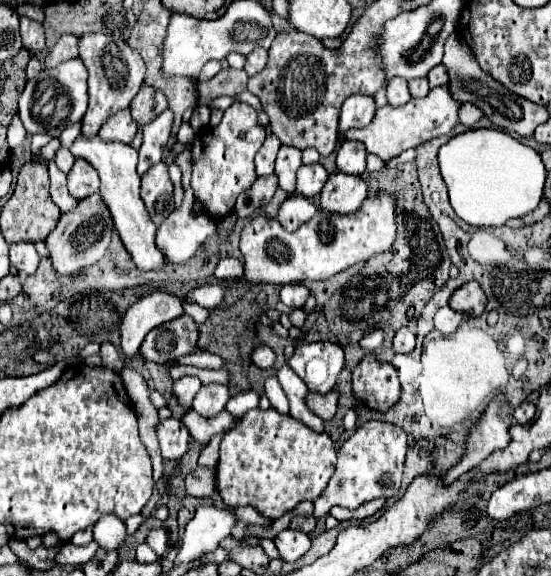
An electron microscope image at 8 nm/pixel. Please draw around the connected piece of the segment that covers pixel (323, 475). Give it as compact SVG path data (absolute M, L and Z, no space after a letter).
M254 408L244 414L222 444L216 468L216 488L230 506L252 506L264 518L276 520L302 500L322 494L336 468L336 446L328 432L316 432L304 422L282 416L274 408Z

